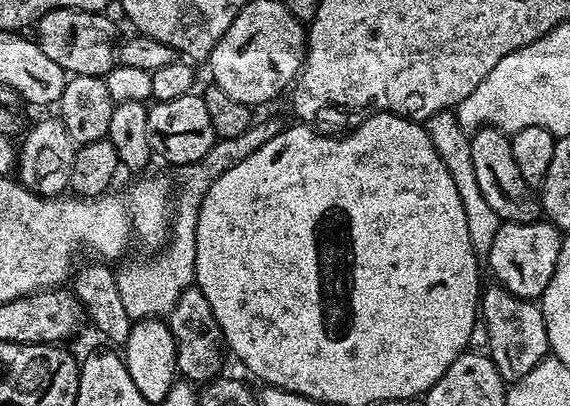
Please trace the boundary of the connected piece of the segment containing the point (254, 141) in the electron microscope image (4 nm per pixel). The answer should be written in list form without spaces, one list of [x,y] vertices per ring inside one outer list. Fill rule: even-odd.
[[[265,119],[254,121],[243,133],[243,137],[227,137],[218,139],[213,148],[194,163],[188,163],[176,168],[177,187],[175,183],[175,198],[171,203],[171,234],[164,244],[163,250],[154,259],[145,259],[142,263],[129,263],[126,267],[117,267],[115,274],[119,285],[119,298],[123,300],[123,309],[127,309],[127,317],[134,321],[140,319],[160,319],[168,316],[180,294],[188,287],[194,286],[197,270],[195,269],[195,253],[197,252],[197,222],[199,209],[203,205],[203,197],[207,189],[231,165],[239,165],[243,157],[251,157],[259,145],[267,145],[271,137],[275,137],[287,126],[286,120]]]

